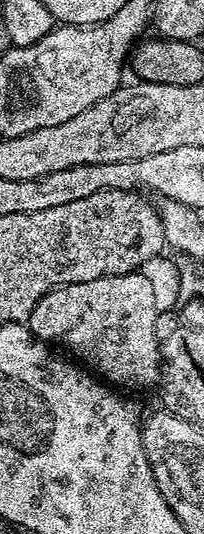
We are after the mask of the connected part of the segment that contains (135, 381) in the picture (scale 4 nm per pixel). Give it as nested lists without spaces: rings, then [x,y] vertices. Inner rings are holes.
[[[137,270],[121,276],[103,276],[94,282],[63,284],[61,288],[50,290],[38,306],[34,306],[26,323],[41,340],[53,345],[65,344],[73,352],[71,355],[87,365],[97,377],[108,368],[104,380],[112,376],[107,383],[124,389],[152,384],[155,380],[157,383],[160,347],[152,335],[156,330],[157,315],[153,287]],[[108,328],[124,328],[124,336],[116,340],[116,348],[108,348]]]

